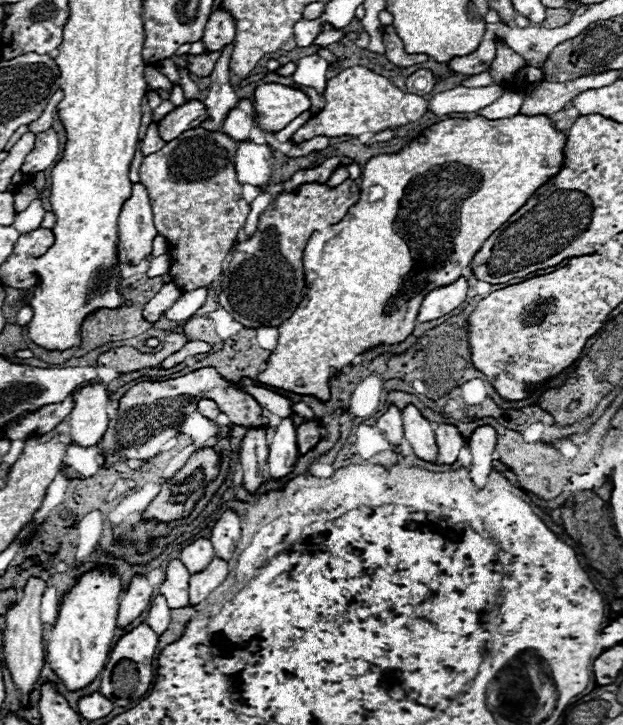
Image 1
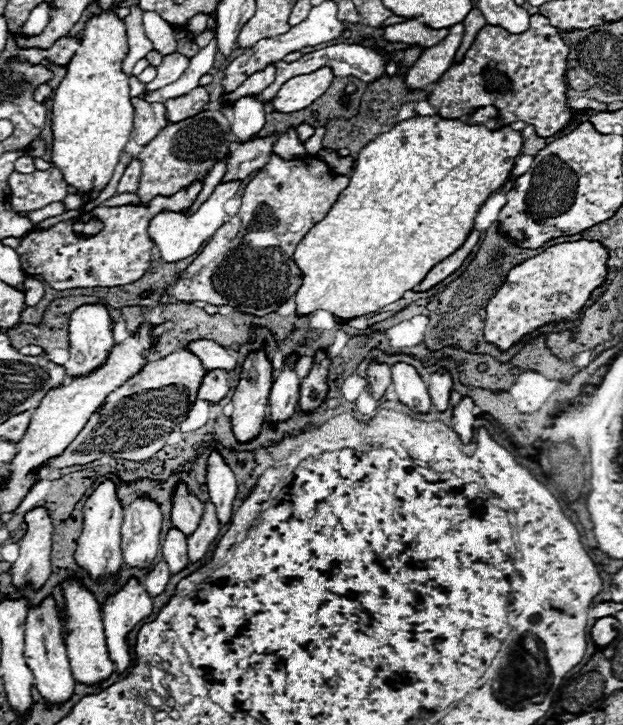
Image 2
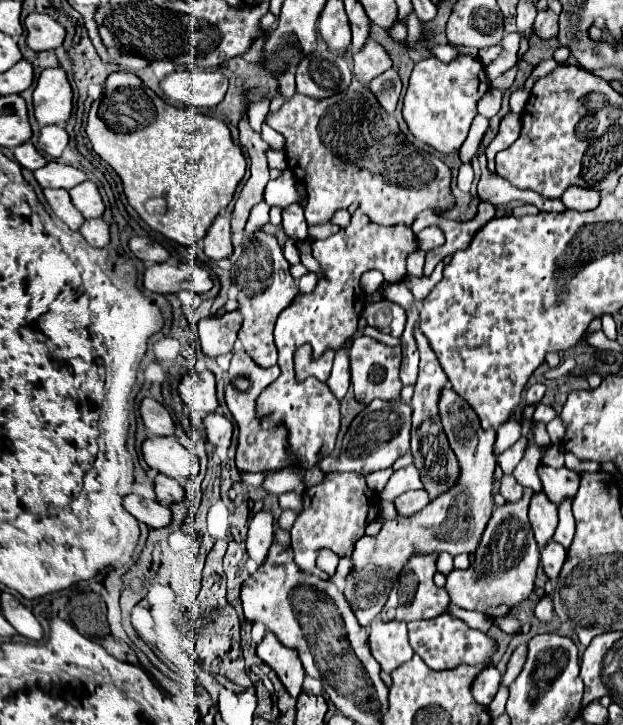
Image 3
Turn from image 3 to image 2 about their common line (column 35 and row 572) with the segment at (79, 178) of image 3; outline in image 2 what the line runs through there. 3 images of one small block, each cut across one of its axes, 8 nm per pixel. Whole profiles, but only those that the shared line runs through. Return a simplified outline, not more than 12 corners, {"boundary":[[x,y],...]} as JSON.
{"boundary":[[172,526],[162,542],[162,558],[172,574],[188,564],[186,536]]}

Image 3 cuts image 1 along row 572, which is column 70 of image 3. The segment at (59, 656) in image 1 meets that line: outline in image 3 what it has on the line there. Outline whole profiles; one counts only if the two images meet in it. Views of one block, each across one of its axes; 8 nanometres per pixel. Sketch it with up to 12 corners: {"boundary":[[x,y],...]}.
{"boundary":[[46,68],[34,88],[40,126],[64,124],[72,114],[66,72]]}

